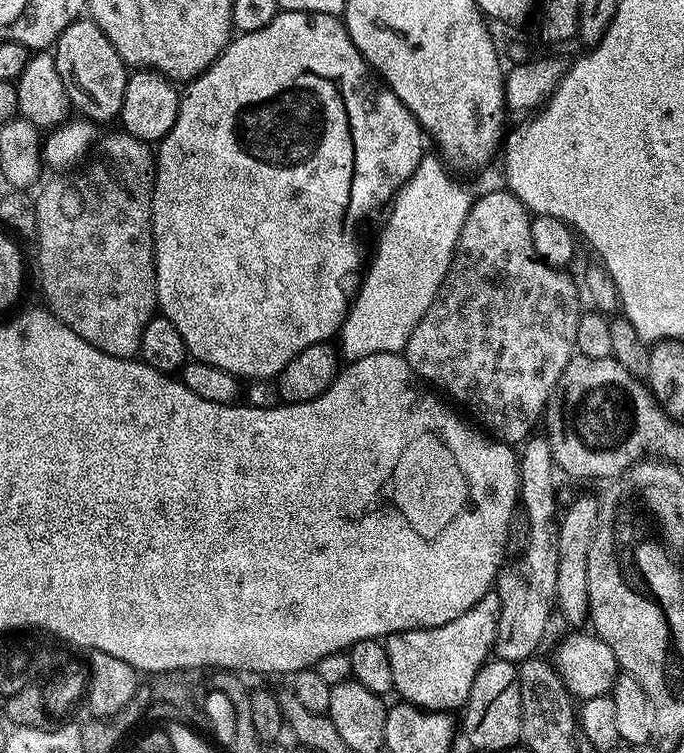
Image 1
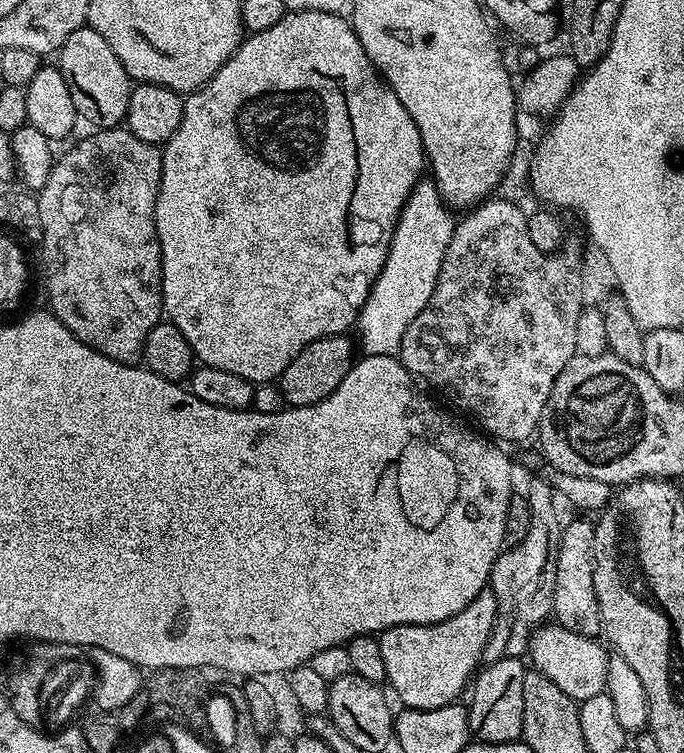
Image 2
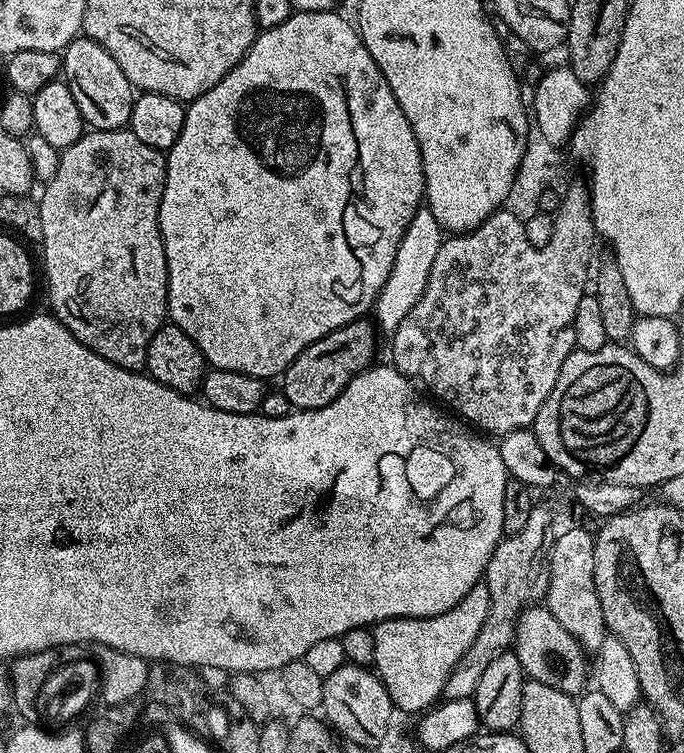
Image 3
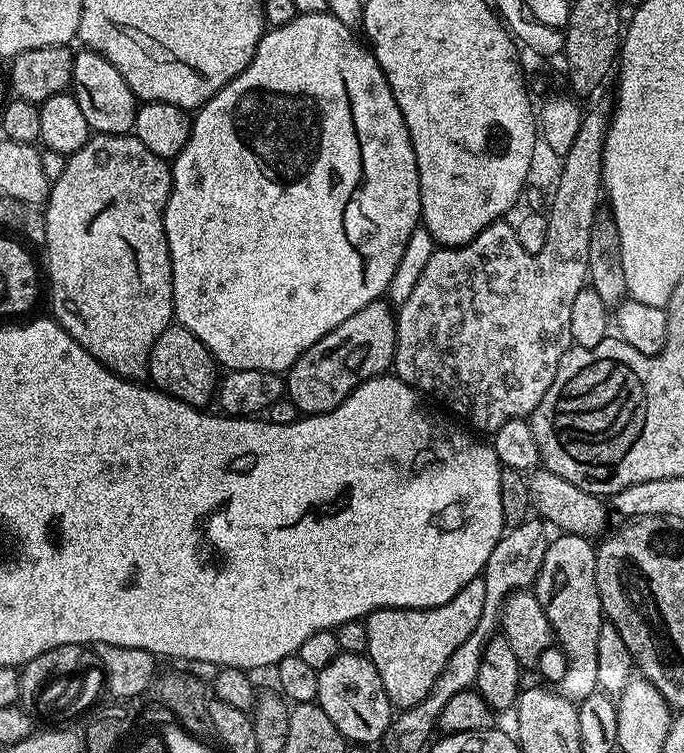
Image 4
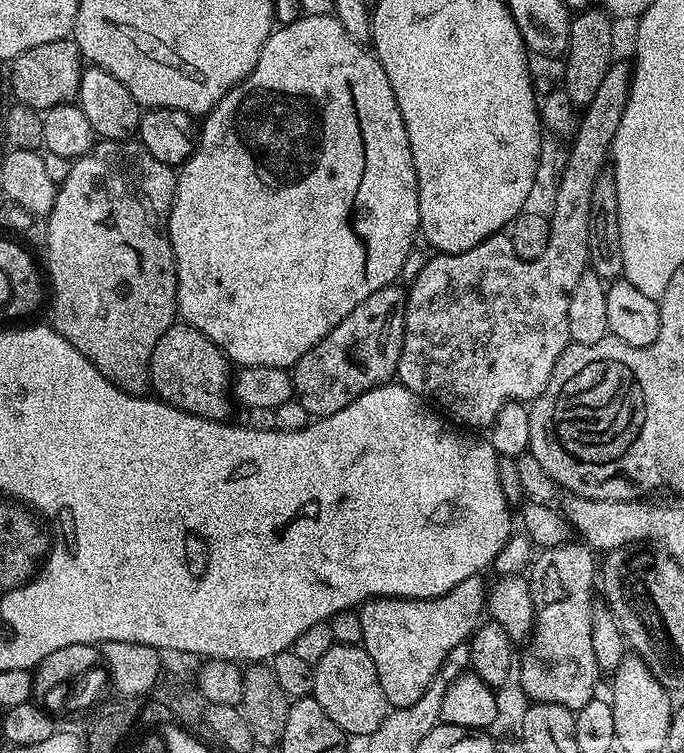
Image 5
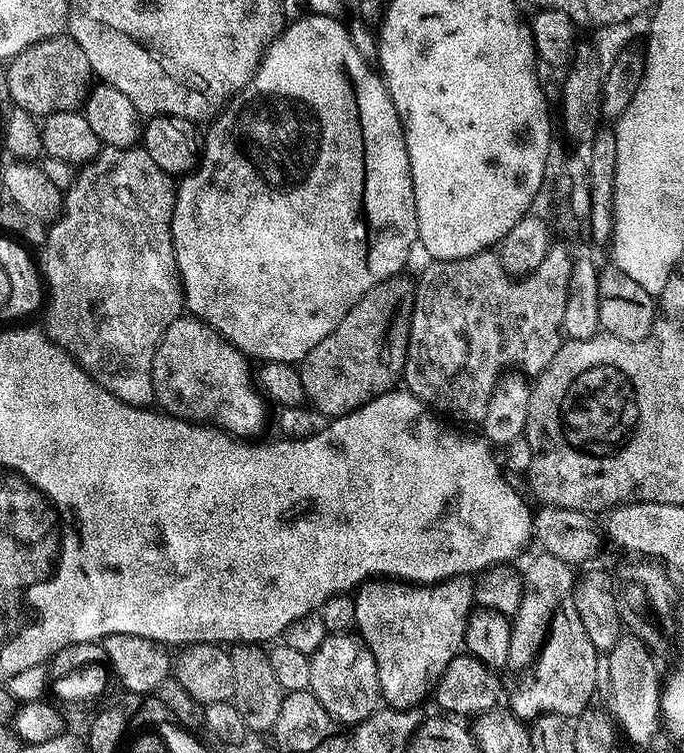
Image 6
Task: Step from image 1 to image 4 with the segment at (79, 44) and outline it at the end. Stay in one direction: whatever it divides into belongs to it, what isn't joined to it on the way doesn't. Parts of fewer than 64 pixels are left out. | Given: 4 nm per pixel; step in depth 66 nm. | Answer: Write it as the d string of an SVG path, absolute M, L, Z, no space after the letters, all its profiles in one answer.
M87 50L77 51L73 55L70 92L76 97L93 133L126 136L135 129L138 107L136 96L130 90L130 86L126 86L126 78L122 78L122 74L118 74L118 70L114 70L114 66L110 66L110 62L104 56Z

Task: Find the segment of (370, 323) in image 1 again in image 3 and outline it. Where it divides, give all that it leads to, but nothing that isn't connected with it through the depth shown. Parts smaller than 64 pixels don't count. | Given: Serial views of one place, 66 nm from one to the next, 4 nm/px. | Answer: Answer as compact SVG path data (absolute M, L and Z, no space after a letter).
M427 210L417 211L410 222L402 242L398 246L398 254L394 258L394 266L384 283L384 289L374 305L374 312L380 315L379 325L387 330L394 330L402 322L402 318L412 309L418 300L429 278L430 266L434 264L434 254L438 254L442 243L442 229Z

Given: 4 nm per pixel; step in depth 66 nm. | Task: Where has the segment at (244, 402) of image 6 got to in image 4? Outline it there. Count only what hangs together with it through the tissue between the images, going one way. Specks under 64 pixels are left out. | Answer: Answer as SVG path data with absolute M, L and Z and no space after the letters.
M179 326L162 330L162 334L158 334L158 342L154 342L150 350L148 376L151 383L159 391L173 396L175 400L191 404L194 408L204 410L209 407L208 403L213 403L218 387L216 371L218 365L212 351L194 333Z

